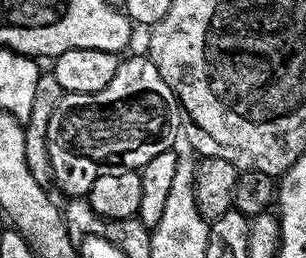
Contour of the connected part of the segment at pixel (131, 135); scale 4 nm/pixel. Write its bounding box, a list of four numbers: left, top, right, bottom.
[48,55,184,197]

